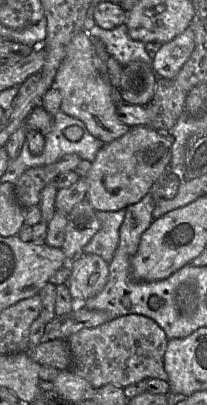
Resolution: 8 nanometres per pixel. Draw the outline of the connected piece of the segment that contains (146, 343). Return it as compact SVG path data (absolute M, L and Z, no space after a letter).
M137 314L120 316L97 327L82 329L69 336L67 341L71 351L70 370L87 380L95 389L106 384L125 388L141 380L169 380L164 369L164 355L169 340L164 330L148 317Z

